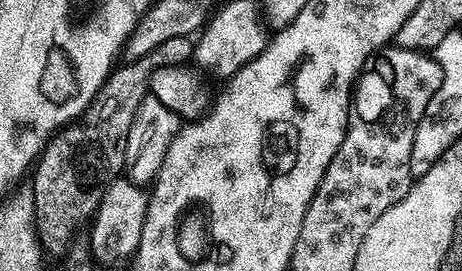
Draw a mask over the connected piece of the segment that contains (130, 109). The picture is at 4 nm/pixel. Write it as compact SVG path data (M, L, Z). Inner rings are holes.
M188 36L170 38L152 54L116 67L85 113L49 139L31 170L37 240L46 255L61 254L72 244L77 229L84 227L99 208L103 192L107 192L116 178L122 177L127 148L125 132L131 128L139 104L148 95L154 69L188 63L194 45Z

